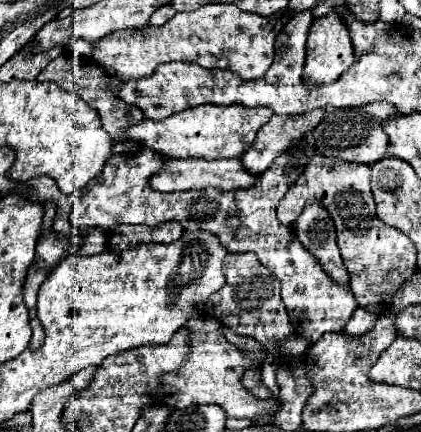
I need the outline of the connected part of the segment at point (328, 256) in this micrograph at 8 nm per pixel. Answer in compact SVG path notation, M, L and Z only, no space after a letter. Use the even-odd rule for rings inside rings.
M309 201L295 221L295 235L307 251L311 251L323 269L339 283L349 283L347 269L341 261L335 237L335 225L321 201Z

